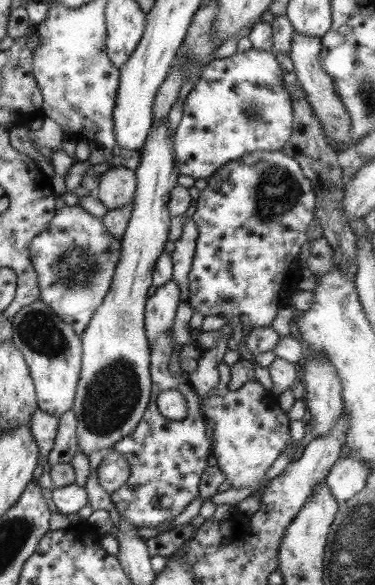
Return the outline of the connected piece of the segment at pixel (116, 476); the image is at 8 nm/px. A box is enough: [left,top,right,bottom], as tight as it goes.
[96,449,129,495]

